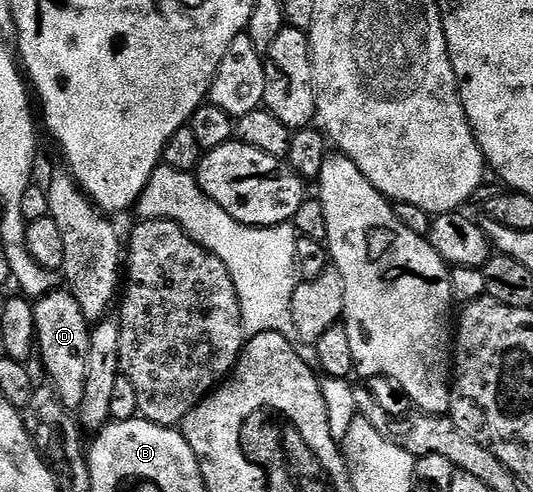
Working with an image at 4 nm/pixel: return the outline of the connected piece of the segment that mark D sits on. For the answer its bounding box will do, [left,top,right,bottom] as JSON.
[33,291,117,435]

